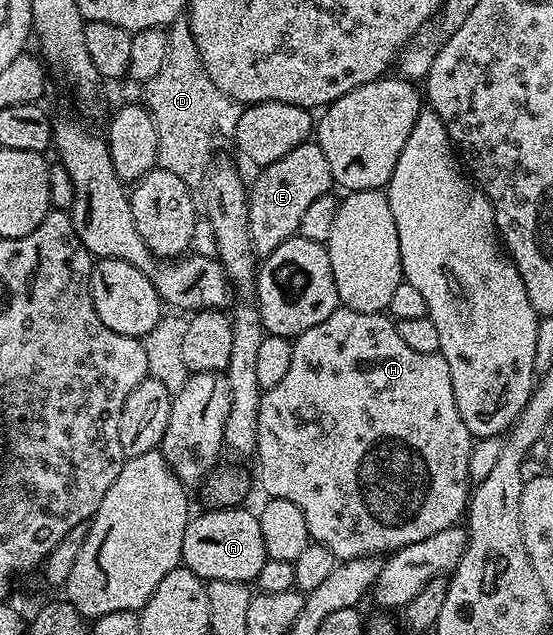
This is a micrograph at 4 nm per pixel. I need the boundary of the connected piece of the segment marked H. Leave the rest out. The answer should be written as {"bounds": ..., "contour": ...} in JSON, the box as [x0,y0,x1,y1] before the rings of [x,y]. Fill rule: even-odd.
{"bounds":[256,306,474,562],"contour":[[[339,306],[331,316],[324,318],[324,322],[320,322],[320,326],[312,326],[312,330],[308,330],[302,336],[297,337],[293,341],[293,345],[292,362],[288,365],[288,374],[284,374],[284,382],[276,382],[276,386],[265,389],[262,393],[262,401],[260,402],[256,461],[258,460],[258,480],[262,483],[263,490],[267,492],[265,495],[270,498],[284,498],[288,502],[296,502],[296,506],[300,506],[300,510],[304,514],[304,522],[308,522],[311,541],[328,546],[328,550],[332,550],[335,561],[338,562],[360,558],[361,556],[378,556],[379,554],[383,554],[382,552],[393,554],[398,549],[408,546],[412,542],[420,542],[424,538],[432,538],[432,534],[440,534],[440,530],[455,527],[461,521],[458,519],[461,516],[463,519],[464,513],[467,511],[472,491],[472,484],[468,477],[470,474],[470,452],[474,449],[474,440],[471,437],[468,426],[464,426],[464,418],[460,418],[460,410],[456,406],[456,398],[452,394],[452,374],[445,358],[438,352],[420,354],[416,350],[411,350],[405,344],[404,338],[400,338],[397,323],[389,315],[381,312],[357,312],[345,306]]]}

